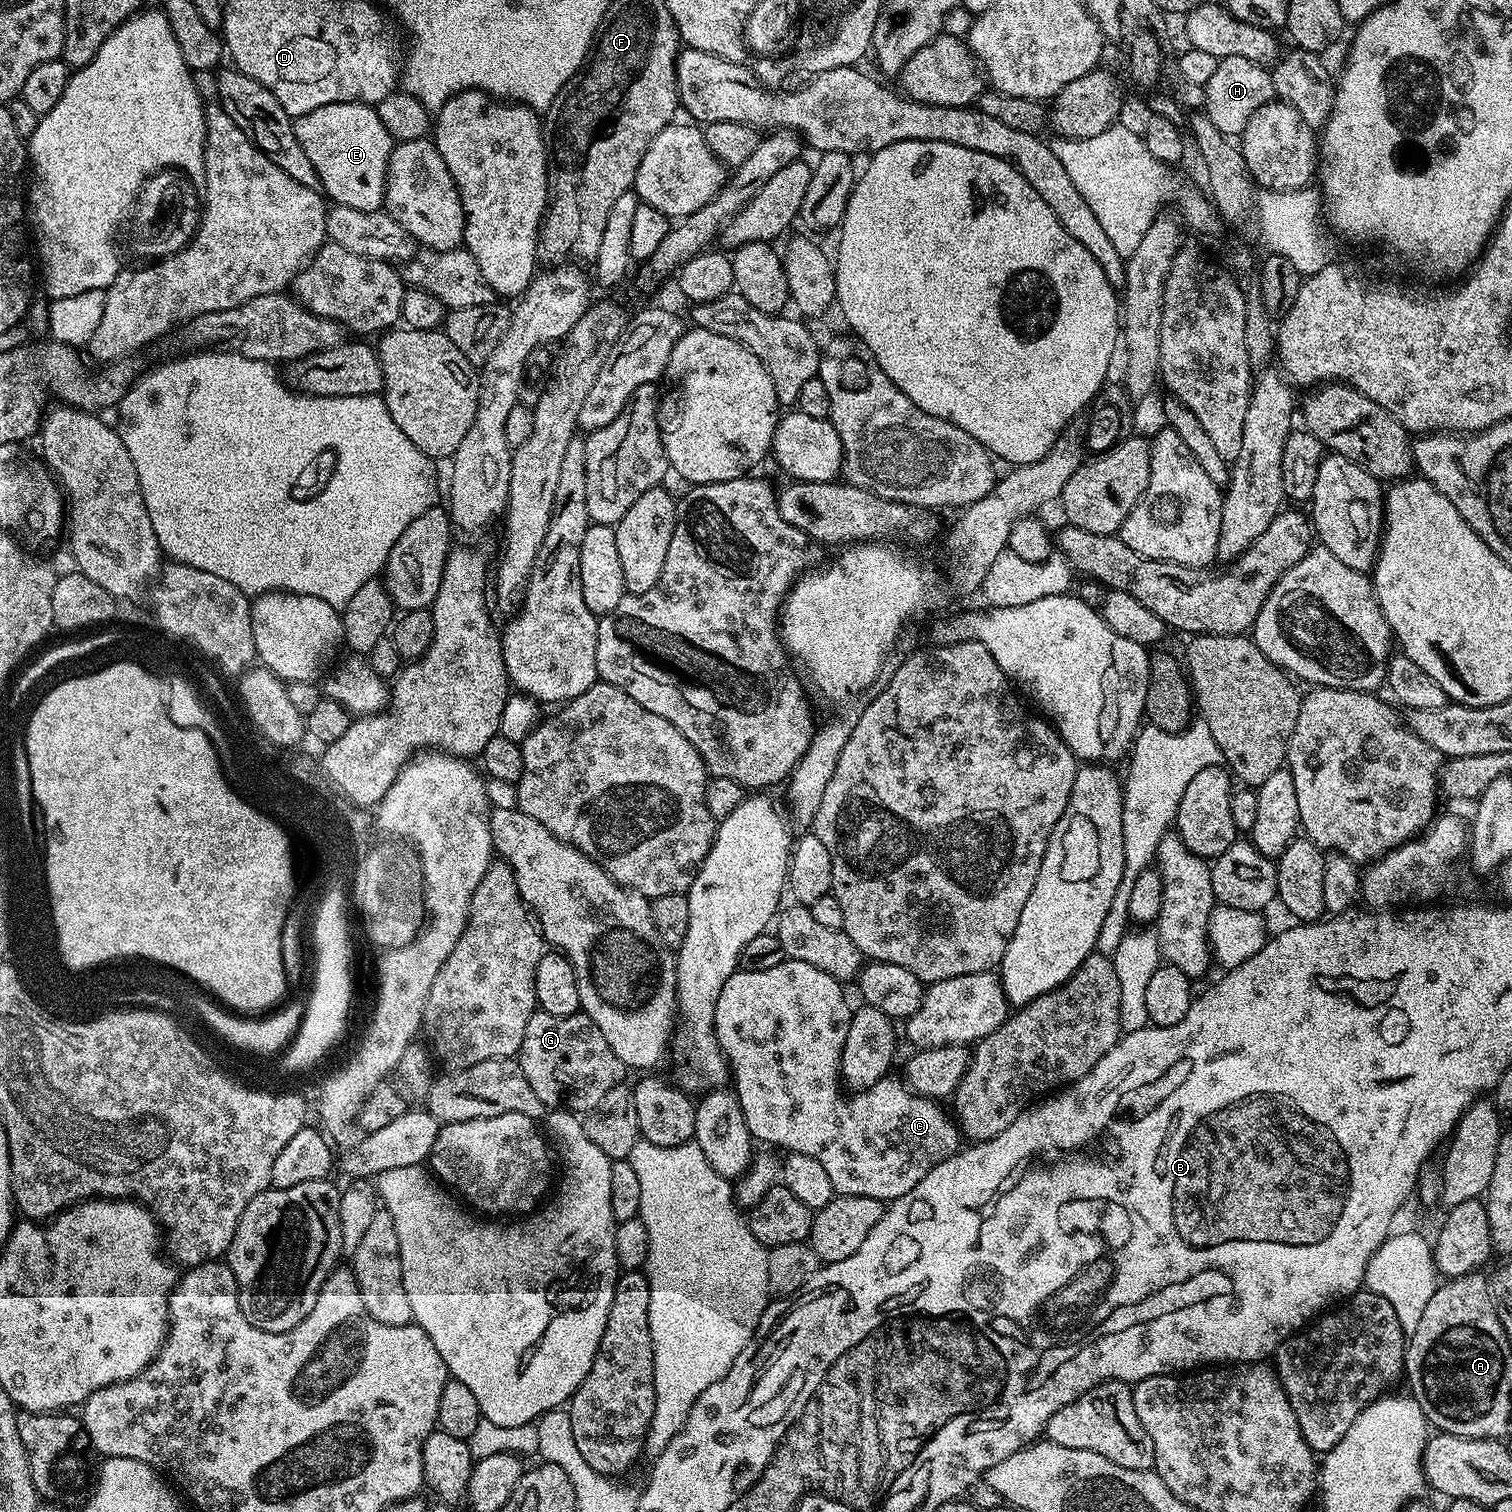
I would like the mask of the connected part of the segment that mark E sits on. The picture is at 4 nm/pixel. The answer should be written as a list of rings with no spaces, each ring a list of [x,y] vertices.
[[[373,105],[318,106],[318,110],[310,110],[310,114],[295,117],[294,123],[298,142],[318,174],[323,195],[332,204],[354,206],[354,210],[367,212],[383,209],[394,141],[386,126],[382,126],[382,118],[378,118]]]

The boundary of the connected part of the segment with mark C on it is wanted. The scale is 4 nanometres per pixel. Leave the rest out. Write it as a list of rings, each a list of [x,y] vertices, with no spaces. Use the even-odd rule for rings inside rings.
[[[787,958],[778,966],[770,966],[770,970],[750,970],[749,972],[738,970],[730,974],[730,978],[726,978],[726,986],[722,986],[722,994],[718,994],[718,1002],[714,1006],[716,1041],[728,1062],[730,1084],[734,1089],[736,1101],[742,1106],[742,1118],[746,1118],[746,1126],[750,1130],[753,1141],[760,1143],[761,1140],[764,1143],[761,1145],[771,1146],[773,1149],[784,1148],[785,1153],[810,1154],[810,1158],[816,1159],[825,1168],[826,1174],[830,1174],[830,1182],[836,1193],[841,1196],[861,1196],[891,1202],[902,1198],[902,1194],[910,1194],[910,1190],[914,1190],[914,1186],[918,1186],[918,1182],[922,1182],[922,1178],[926,1178],[926,1174],[930,1174],[934,1166],[938,1166],[943,1160],[959,1152],[962,1147],[962,1133],[946,1108],[944,1113],[944,1108],[940,1105],[943,1103],[926,1096],[917,1096],[900,1078],[897,1080],[885,1078],[874,1082],[874,1086],[849,1095],[849,1100],[843,1096],[845,1093],[842,1091],[840,1079],[840,1055],[853,1014],[853,1009],[848,1008],[848,1000],[844,997],[844,988],[845,985],[830,974],[826,974],[826,970],[818,970],[818,966],[810,966],[810,962],[798,962]]]

